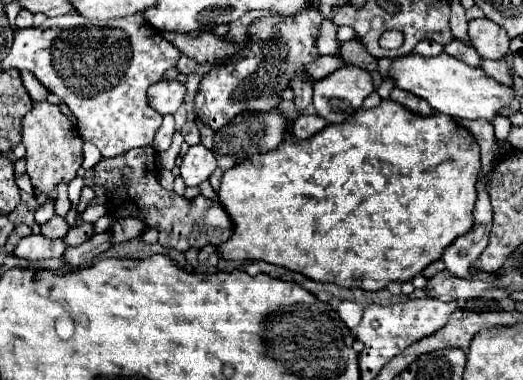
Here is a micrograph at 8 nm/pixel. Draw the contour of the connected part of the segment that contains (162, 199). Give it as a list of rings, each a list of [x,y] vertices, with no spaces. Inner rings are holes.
[[[139,147],[113,159],[101,159],[95,165],[95,183],[105,189],[109,215],[113,219],[125,215],[141,217],[147,227],[159,229],[159,243],[163,247],[175,247],[179,251],[187,251],[189,247],[201,249],[205,245],[219,247],[221,243],[225,243],[233,235],[235,225],[223,205],[203,195],[195,199],[185,199],[175,191],[163,189],[157,181],[157,173],[153,171],[157,169],[155,159],[157,153],[153,147]]]

